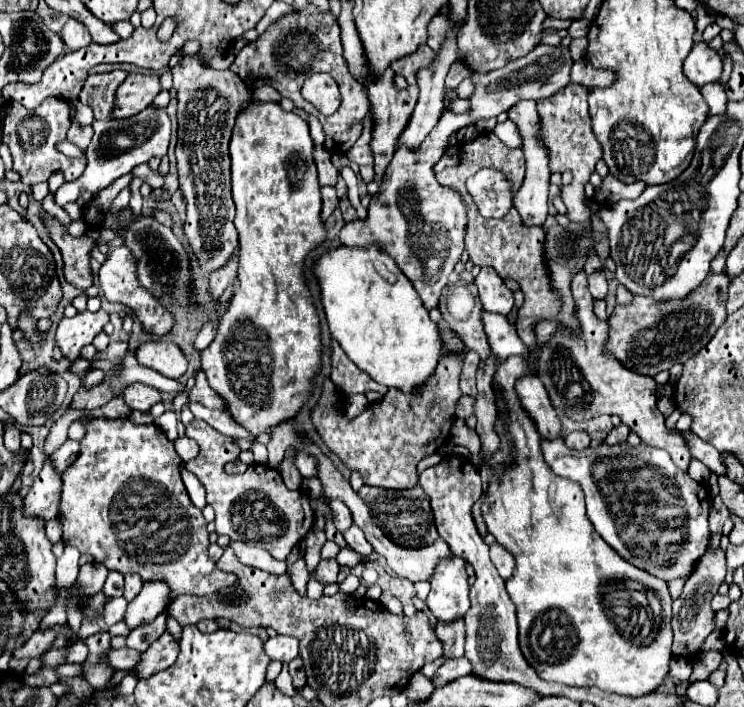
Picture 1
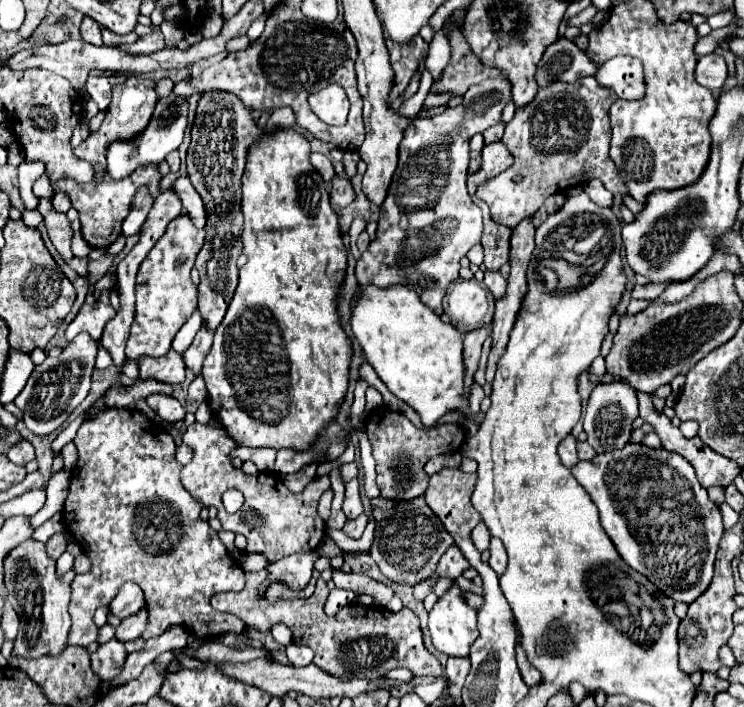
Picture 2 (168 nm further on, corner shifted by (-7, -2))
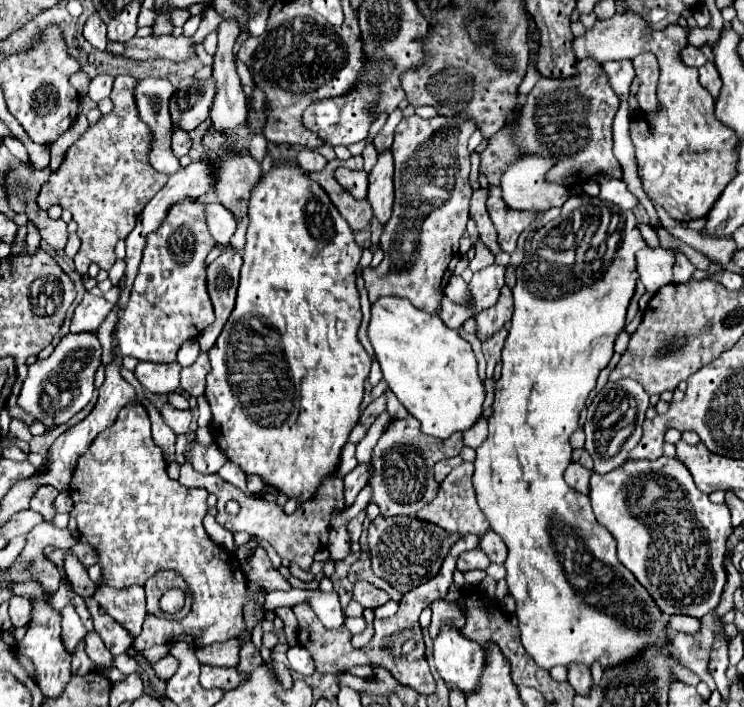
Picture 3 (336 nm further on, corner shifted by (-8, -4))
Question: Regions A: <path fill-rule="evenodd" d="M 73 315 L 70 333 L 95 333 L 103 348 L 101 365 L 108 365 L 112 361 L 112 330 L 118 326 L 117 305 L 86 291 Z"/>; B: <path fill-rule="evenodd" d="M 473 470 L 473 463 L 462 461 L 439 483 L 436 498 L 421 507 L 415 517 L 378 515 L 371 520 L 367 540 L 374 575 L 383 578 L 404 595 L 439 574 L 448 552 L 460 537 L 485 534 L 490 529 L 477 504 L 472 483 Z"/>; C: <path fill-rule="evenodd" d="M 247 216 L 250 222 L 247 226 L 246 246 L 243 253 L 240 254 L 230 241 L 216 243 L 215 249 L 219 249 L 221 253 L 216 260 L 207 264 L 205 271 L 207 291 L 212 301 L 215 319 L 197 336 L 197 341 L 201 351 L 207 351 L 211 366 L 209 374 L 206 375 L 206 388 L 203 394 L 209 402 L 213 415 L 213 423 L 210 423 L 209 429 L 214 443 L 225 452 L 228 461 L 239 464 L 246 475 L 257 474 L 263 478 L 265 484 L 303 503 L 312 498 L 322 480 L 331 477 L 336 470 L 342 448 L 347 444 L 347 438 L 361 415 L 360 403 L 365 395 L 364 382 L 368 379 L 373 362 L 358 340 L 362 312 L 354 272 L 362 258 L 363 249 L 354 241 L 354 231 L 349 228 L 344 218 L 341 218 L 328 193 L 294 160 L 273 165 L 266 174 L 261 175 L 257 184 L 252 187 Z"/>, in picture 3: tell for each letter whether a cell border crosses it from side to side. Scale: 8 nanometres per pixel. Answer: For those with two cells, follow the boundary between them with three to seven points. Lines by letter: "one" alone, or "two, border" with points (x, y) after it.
A: two, border (114, 305), (99, 324), (95, 333)
B: two, border (414, 517), (436, 523), (450, 533), (457, 533), (461, 536)
C: two, border (241, 254), (242, 263), (238, 272), (234, 304), (209, 351)

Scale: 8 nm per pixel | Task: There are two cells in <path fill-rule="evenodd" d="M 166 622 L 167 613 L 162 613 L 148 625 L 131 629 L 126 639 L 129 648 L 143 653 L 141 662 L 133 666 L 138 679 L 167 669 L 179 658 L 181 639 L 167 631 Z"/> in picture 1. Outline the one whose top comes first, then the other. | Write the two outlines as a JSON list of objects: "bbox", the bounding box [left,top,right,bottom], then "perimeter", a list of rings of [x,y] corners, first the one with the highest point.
[{"bbox":[126,613,167,653],"perimeter":[[[162,613],[148,625],[137,626],[131,629],[130,635],[126,639],[126,645],[140,653],[145,652],[152,642],[155,642],[166,628],[167,613]]]},{"bbox":[133,631,181,679],"perimeter":[[[164,631],[152,645],[143,652],[141,662],[133,666],[133,672],[138,679],[151,677],[159,670],[172,666],[179,658],[181,639]]]}]

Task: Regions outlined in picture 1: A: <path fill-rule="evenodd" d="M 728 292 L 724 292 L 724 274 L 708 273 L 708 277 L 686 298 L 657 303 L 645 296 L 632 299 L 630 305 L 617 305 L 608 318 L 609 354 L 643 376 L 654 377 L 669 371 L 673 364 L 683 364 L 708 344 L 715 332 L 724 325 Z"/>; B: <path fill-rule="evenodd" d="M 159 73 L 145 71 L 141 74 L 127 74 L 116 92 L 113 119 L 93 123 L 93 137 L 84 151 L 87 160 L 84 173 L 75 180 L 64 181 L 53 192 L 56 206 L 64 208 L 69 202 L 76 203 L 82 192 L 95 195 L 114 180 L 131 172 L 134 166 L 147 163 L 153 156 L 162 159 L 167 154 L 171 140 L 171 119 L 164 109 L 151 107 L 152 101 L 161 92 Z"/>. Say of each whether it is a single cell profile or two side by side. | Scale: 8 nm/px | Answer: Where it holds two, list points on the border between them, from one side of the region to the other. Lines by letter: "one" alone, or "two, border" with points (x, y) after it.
A: one
B: two, border (150, 107), (145, 107), (138, 113), (127, 117), (113, 119)

